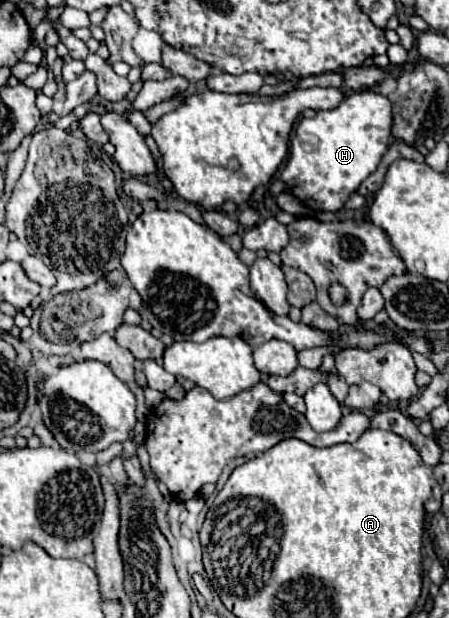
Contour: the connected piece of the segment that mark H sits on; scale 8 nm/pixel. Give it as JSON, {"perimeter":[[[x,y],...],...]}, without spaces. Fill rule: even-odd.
{"perimeter":[[[372,89],[362,91],[346,91],[344,99],[338,107],[328,111],[318,111],[314,119],[302,119],[296,127],[296,135],[290,147],[290,159],[284,167],[280,179],[286,183],[286,191],[296,195],[304,205],[314,211],[340,211],[344,209],[346,199],[358,189],[358,185],[376,171],[380,157],[386,153],[390,143],[392,129],[392,105],[388,97],[376,93]]]}

